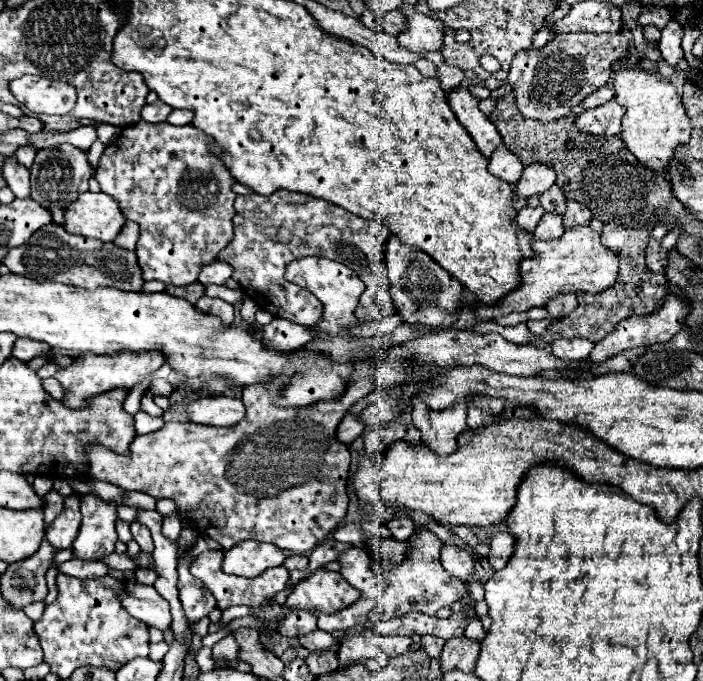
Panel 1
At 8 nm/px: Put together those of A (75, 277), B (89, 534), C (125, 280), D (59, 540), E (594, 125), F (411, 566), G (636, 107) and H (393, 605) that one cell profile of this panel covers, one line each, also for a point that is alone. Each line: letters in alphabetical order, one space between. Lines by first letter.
A C
B
D
E
F H
G

